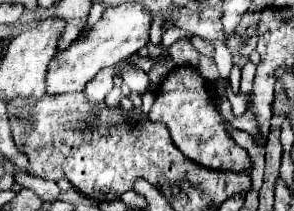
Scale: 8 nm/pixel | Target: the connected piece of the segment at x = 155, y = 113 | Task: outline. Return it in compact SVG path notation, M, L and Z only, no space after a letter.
M191 65L175 67L165 81L161 81L155 105L149 111L149 119L165 123L177 149L191 161L215 171L251 171L247 151L239 147L225 129L225 121L217 107L217 95L207 93L205 79L197 73L197 69L191 69Z

